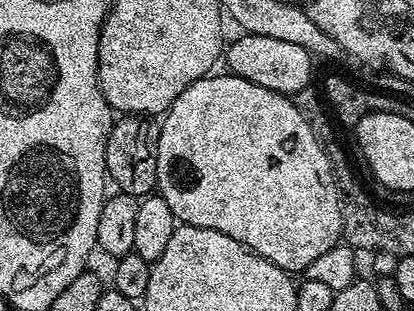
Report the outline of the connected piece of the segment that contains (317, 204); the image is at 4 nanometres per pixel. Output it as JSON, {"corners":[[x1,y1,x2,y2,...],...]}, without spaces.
{"corners":[[228,72,216,74,195,80,195,84,183,88,183,92,179,92,177,99,172,102,160,119,156,193,160,194,163,200,167,200,167,208,171,208,178,223,223,232,223,236,231,236,231,240,239,240,239,244,271,260,271,264,279,268,290,272,304,272,313,261,323,256,323,252,327,252,327,248,338,245,343,238,341,233,343,202,339,197,337,179,333,177,333,169,327,160,325,149,321,147,317,134,309,127,309,121,301,115,292,97,276,94,267,88,259,88,259,84,251,80,236,78,234,74]]}

